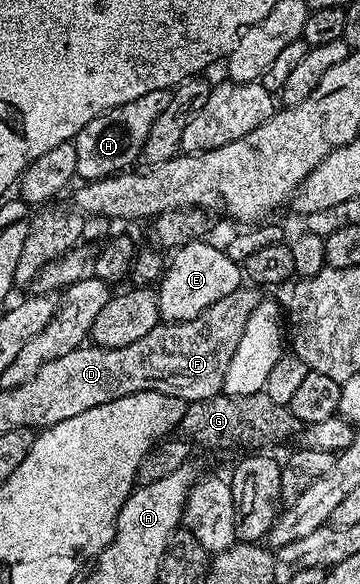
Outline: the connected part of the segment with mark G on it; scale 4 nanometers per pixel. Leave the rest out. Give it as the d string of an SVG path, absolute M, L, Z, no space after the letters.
M262 391L260 393L255 393L247 395L246 397L231 397L226 395L218 395L216 397L208 397L202 401L190 401L185 406L185 414L183 419L178 423L176 427L176 432L180 434L182 438L186 441L192 443L194 446L202 445L205 449L229 449L232 445L265 445L268 441L285 441L288 437L293 437L296 435L298 429L299 433L299 422L295 419L295 415L284 405L275 403L270 399L266 392Z

